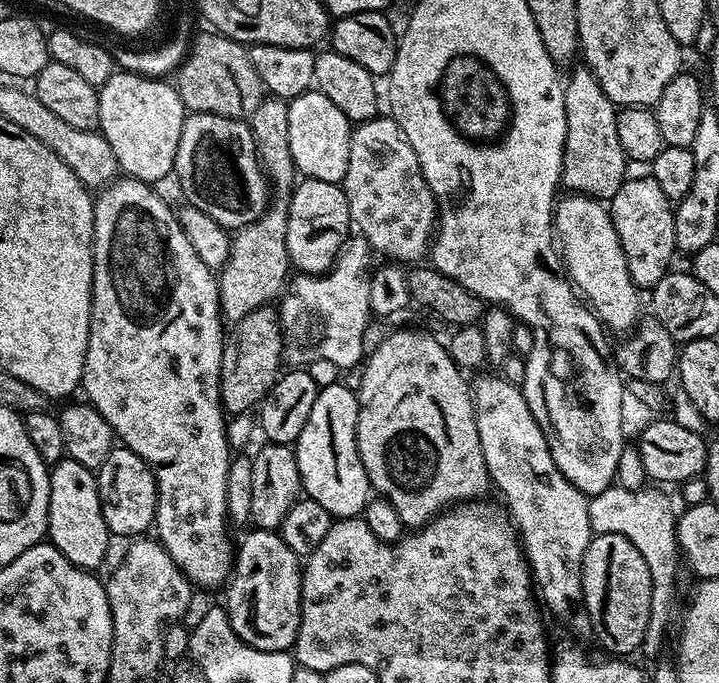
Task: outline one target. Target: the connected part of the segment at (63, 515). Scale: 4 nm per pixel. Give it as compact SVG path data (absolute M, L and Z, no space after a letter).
M65 458L51 465L48 481L50 502L47 539L62 555L70 558L74 566L89 570L99 569L99 564L108 556L110 533L106 526L106 518L102 518L97 473L91 468L82 466L82 462Z

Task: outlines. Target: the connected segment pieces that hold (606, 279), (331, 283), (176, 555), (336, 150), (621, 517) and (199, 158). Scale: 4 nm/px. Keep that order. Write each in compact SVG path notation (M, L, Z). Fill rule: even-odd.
M561 195L554 205L554 232L562 249L562 264L569 281L599 316L601 324L621 334L635 329L642 316L642 292L630 278L626 254L611 211L592 196Z
M352 238L345 243L335 264L327 272L296 274L291 277L278 304L280 331L284 333L284 360L292 363L289 365L334 362L341 370L348 370L356 363L356 367L361 363L366 352L364 331L372 316L368 268L372 259L374 256L368 241Z
M117 178L95 197L92 213L94 214L94 234L92 235L92 313L88 327L88 345L84 359L84 379L82 392L85 392L87 403L106 418L111 426L115 439L123 447L138 454L146 463L152 465L156 475L156 518L154 532L160 544L174 558L184 577L191 580L197 589L216 588L229 579L234 563L234 544L228 541L230 525L226 510L226 478L230 463L230 445L228 426L223 404L220 403L220 375L222 358L226 343L226 321L220 314L220 282L217 273L198 258L190 238L180 225L179 215L171 208L151 183L131 178Z
M308 89L288 103L287 125L290 135L290 152L297 171L307 179L343 183L349 165L352 122L330 98Z
M613 486L602 494L591 497L588 501L589 520L593 533L617 532L622 534L634 546L634 550L638 550L638 554L642 554L643 560L646 561L646 567L650 570L650 578L652 579L652 617L648 623L648 632L644 636L642 645L643 651L648 652L656 652L660 648L660 639L663 638L664 627L668 624L668 611L672 608L672 591L676 588L676 560L678 564L677 549L670 543L670 521L673 519L672 508L668 505L667 498L662 493L655 492L652 488L655 487L645 486L639 488L636 492L631 492L625 488Z
M193 112L185 115L182 138L178 138L174 176L175 179L180 179L183 199L187 203L198 206L198 210L210 214L214 222L229 230L239 230L257 220L264 213L270 199L270 185L264 169L260 167L260 160L256 157L256 143L251 127L245 121L218 114Z

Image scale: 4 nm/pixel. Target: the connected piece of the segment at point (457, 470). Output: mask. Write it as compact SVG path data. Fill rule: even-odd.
M408 328L402 329L401 332L392 332L371 352L372 349L367 353L366 359L363 361L362 369L364 368L364 373L360 376L360 388L358 387L360 409L358 410L358 422L356 423L356 449L360 455L362 466L368 475L371 491L377 497L388 500L390 506L394 506L398 518L402 518L404 525L415 530L429 524L431 520L435 520L437 516L455 505L472 502L483 497L480 495L487 488L490 488L486 458L482 454L482 442L478 442L478 422L476 421L474 392L469 381L468 384L464 381L465 373L450 358L447 347L441 341L439 344L434 337L427 336L424 332L411 332Z

